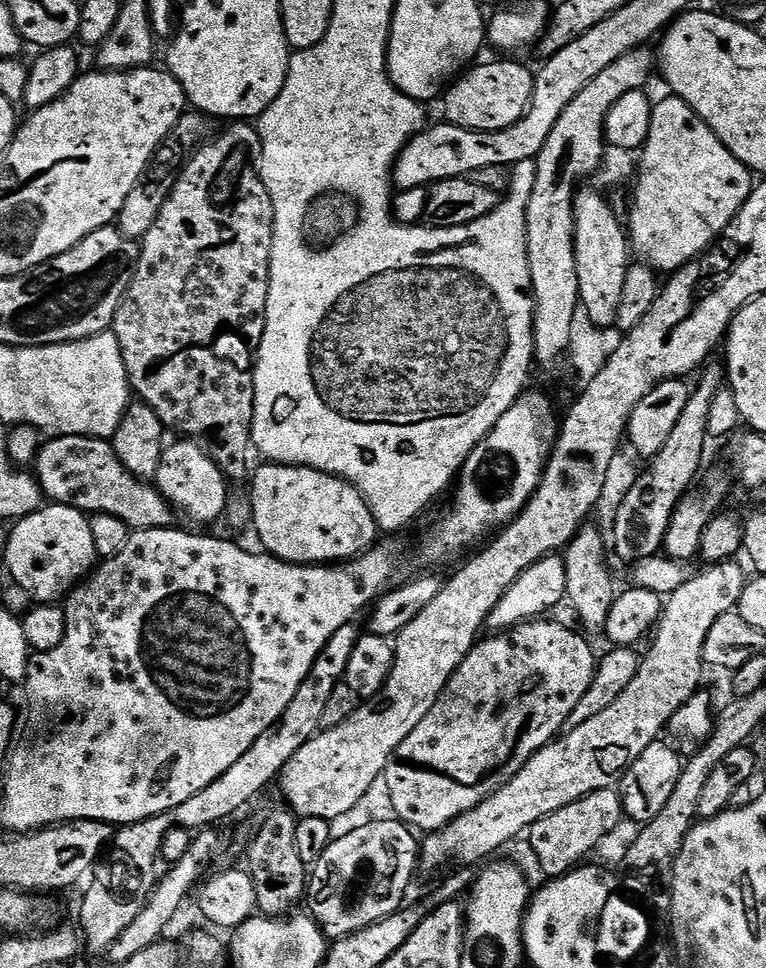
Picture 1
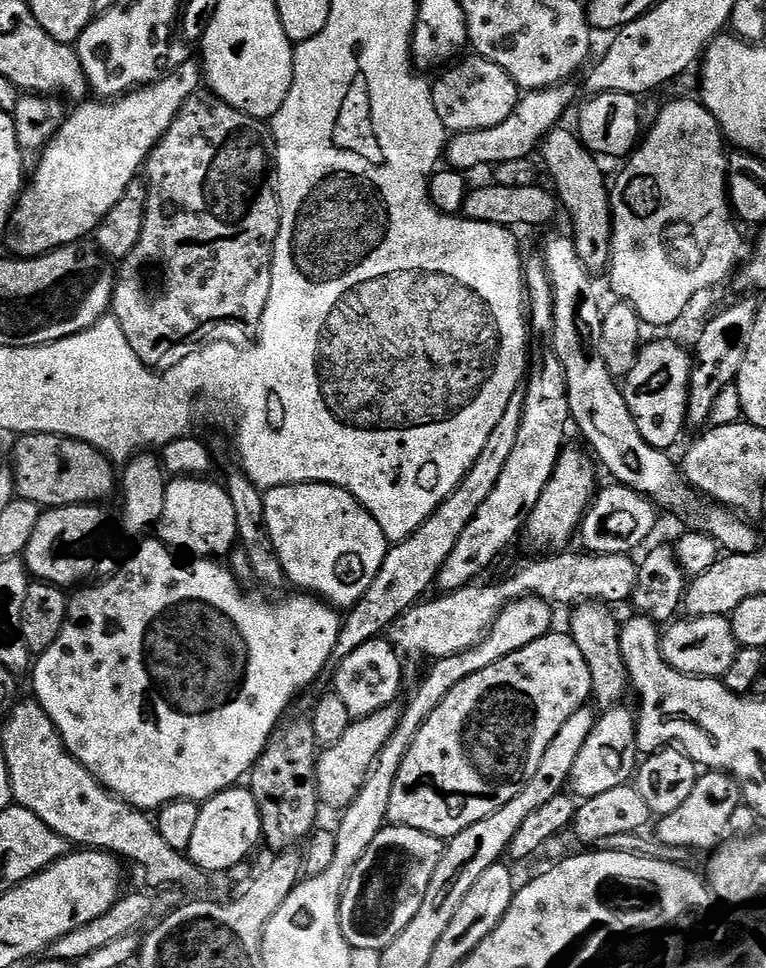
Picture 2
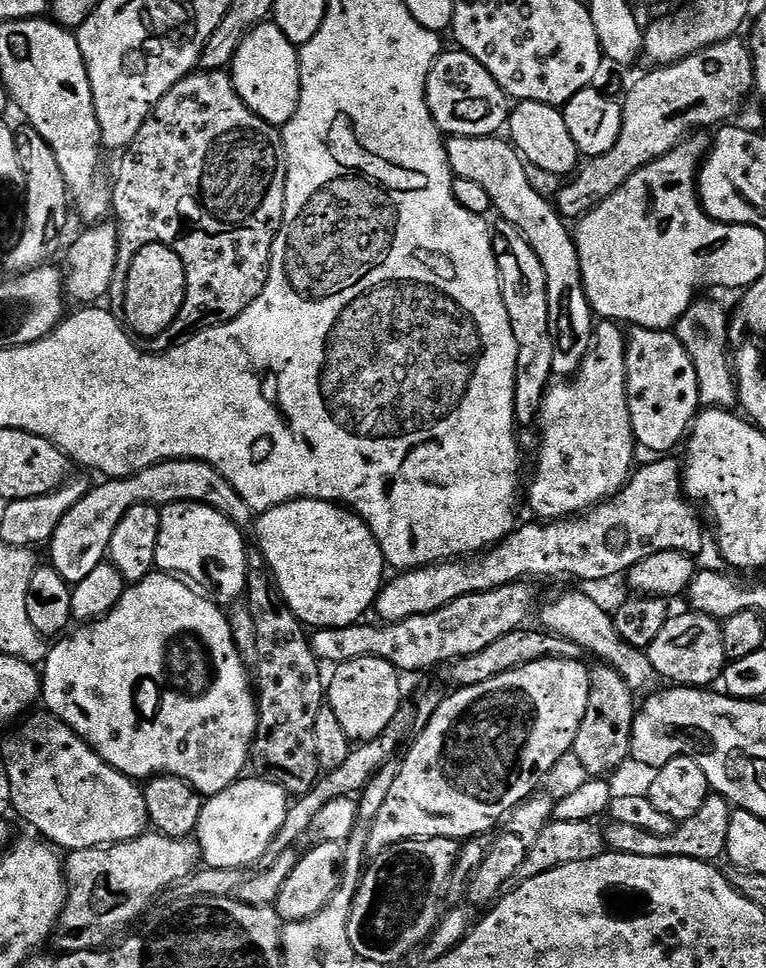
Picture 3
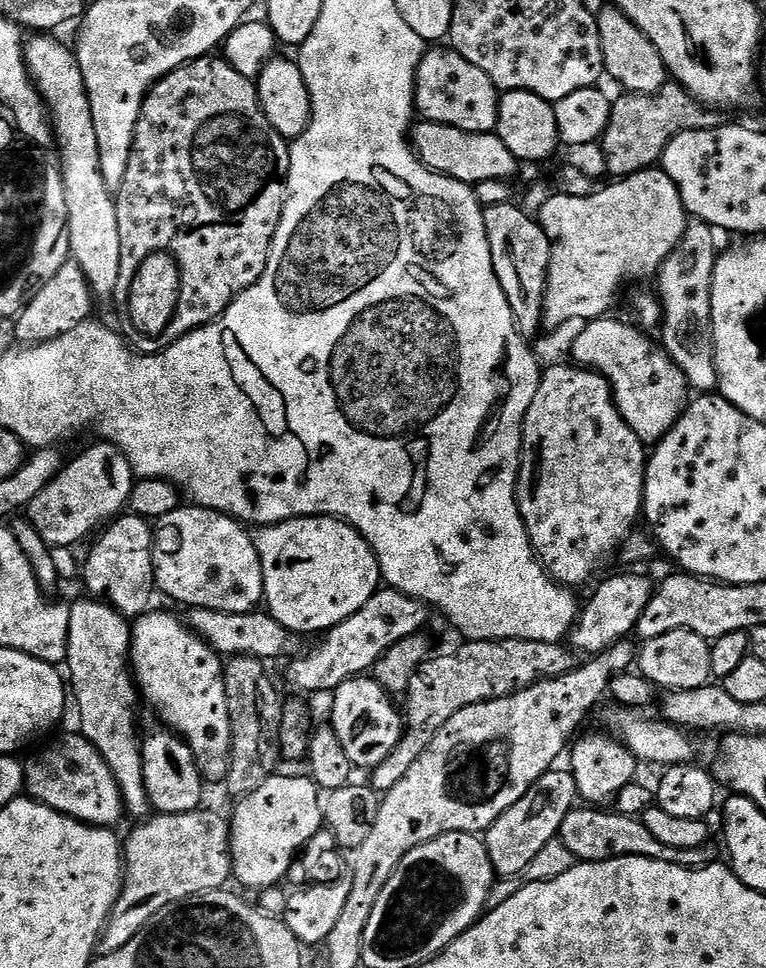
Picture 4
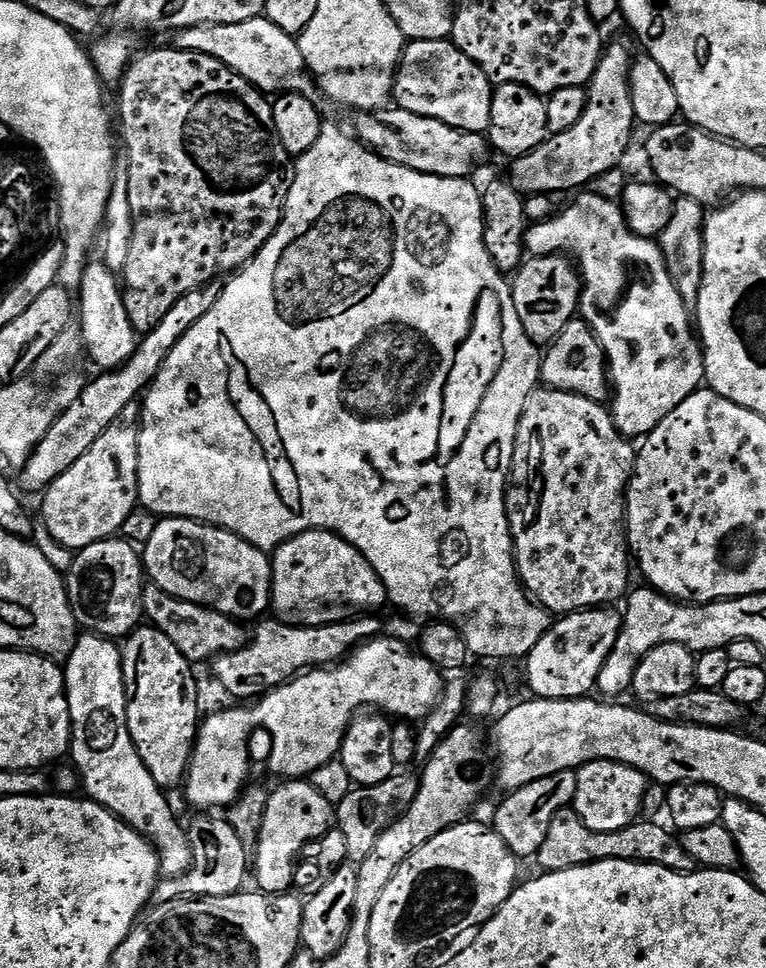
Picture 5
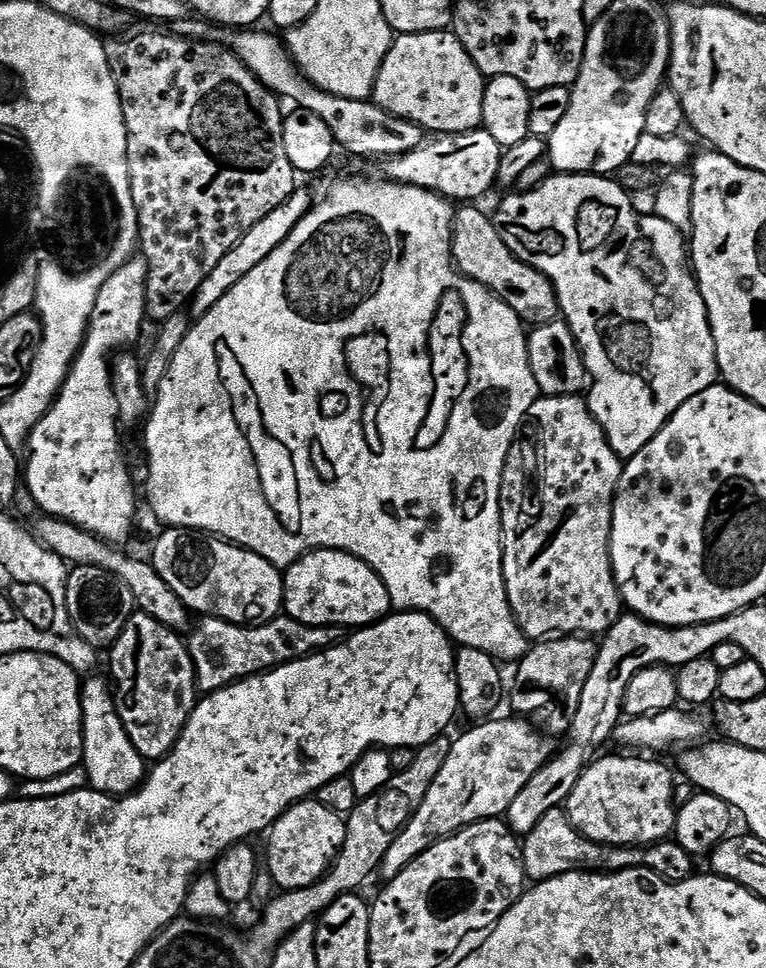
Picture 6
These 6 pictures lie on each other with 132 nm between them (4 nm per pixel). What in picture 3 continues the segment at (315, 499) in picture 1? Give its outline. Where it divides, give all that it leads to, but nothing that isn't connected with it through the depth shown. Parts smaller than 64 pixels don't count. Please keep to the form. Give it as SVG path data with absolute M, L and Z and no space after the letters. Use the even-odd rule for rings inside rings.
M291 500L285 504L279 504L273 508L267 508L259 517L260 520L256 524L256 540L258 550L266 558L268 568L272 572L272 579L276 581L276 587L280 589L282 598L290 606L290 610L294 610L294 614L309 629L317 628L345 628L351 624L357 623L361 619L360 615L364 611L371 609L376 602L376 596L380 593L382 585L385 583L386 565L384 563L384 555L378 546L378 542L374 538L374 534L370 530L370 526L361 516L356 515L351 508L343 504L334 504L330 500Z

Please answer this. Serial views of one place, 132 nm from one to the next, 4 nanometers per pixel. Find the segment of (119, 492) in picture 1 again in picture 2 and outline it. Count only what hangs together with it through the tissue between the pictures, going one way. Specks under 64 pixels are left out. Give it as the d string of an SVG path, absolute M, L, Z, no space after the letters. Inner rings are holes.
M29 432L21 435L12 452L10 467L16 479L16 495L26 502L39 504L41 509L65 508L71 504L99 505L118 488L113 461L94 446L58 434Z

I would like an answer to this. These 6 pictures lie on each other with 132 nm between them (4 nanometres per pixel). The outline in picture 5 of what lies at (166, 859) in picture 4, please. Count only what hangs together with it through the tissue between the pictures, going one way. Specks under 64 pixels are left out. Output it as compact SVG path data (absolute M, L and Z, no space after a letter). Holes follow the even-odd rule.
M200 814L186 831L192 844L192 866L184 876L176 879L161 879L156 885L156 904L165 904L181 898L198 896L234 896L245 887L244 879L250 876L250 855L243 849L242 841L227 819L215 820L215 815Z

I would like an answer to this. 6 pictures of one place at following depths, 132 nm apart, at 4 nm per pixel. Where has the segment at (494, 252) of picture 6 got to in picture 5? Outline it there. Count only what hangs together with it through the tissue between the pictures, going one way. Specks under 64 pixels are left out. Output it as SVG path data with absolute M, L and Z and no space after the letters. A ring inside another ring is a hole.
M563 254L532 256L516 269L510 280L514 310L522 318L522 326L532 343L547 346L562 334L562 330L577 315L582 281L577 265Z

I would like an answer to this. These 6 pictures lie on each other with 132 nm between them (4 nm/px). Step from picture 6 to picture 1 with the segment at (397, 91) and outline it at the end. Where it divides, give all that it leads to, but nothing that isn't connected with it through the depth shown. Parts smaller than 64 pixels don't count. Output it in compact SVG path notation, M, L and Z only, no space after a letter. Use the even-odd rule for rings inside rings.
M512 58L496 59L500 60L494 61L493 64L477 63L472 66L477 66L477 68L469 67L463 75L453 79L447 85L442 96L442 101L444 100L443 119L447 123L459 128L469 128L475 132L493 132L502 130L506 126L514 126L514 122L524 117L528 103L532 100L533 69L515 64L512 61L515 59Z

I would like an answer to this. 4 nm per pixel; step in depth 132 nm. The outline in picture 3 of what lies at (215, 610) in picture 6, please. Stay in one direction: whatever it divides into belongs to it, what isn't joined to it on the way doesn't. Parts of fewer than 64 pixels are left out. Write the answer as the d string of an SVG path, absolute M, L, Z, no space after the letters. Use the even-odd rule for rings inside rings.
M165 504L160 508L156 568L183 578L221 606L241 599L248 586L248 553L241 529L205 504Z

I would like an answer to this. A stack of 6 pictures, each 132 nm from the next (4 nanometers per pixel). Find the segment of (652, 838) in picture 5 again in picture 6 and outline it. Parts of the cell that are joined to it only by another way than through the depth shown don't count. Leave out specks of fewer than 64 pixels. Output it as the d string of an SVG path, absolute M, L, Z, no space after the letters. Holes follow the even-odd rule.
M563 807L550 810L542 819L539 820L538 826L530 830L527 836L522 840L522 859L524 861L524 874L529 881L539 882L549 880L555 876L564 876L568 872L621 872L631 868L645 868L651 872L657 872L663 880L670 884L677 884L683 880L688 880L694 875L694 857L682 846L676 844L675 839L669 838L661 840L659 844L650 844L647 846L637 846L635 848L615 848L612 844L599 844L590 838L586 838L573 824L568 823L568 813Z

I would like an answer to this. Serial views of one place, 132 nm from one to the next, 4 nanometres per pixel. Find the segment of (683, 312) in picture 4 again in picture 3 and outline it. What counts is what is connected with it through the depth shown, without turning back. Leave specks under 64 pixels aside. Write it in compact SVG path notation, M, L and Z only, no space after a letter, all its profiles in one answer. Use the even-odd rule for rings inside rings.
M697 299L682 314L682 318L675 326L675 334L678 339L686 346L690 358L694 362L694 370L698 374L698 394L700 402L704 408L726 408L735 409L738 404L736 394L736 377L734 375L734 364L730 359L730 348L728 352L728 324L730 328L730 316L724 313L724 308L720 304L715 304L712 300Z

